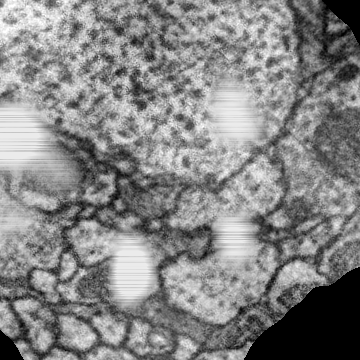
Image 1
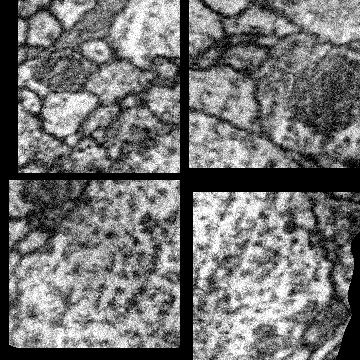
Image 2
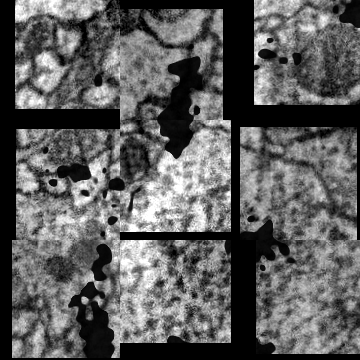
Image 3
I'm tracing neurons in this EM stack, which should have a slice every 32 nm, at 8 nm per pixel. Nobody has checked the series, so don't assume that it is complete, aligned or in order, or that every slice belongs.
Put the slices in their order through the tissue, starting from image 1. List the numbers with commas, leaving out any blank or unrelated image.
1, 2, 3

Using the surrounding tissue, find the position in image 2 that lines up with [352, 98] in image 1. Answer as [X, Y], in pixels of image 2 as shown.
[346, 138]

